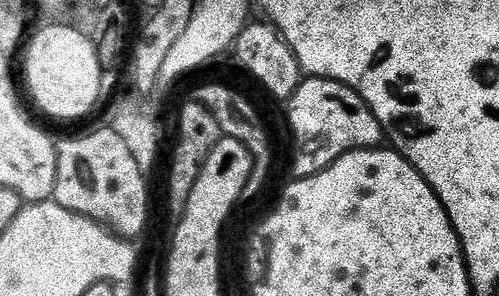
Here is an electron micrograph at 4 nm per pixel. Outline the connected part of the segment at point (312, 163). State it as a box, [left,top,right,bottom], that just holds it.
[287,76,386,178]

